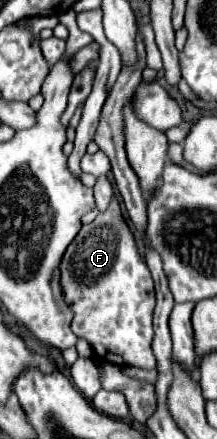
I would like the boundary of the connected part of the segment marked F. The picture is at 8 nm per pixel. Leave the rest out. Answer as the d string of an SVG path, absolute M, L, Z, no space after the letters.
M115 196L107 206L107 210L101 212L91 224L85 224L75 236L75 240L69 244L61 262L61 286L63 286L65 302L75 312L71 324L73 332L77 336L83 336L101 360L107 360L117 366L137 366L147 370L155 368L155 356L151 352L151 340L153 340L151 318L155 308L155 290L151 284L149 268L139 256L137 242L121 214Z

